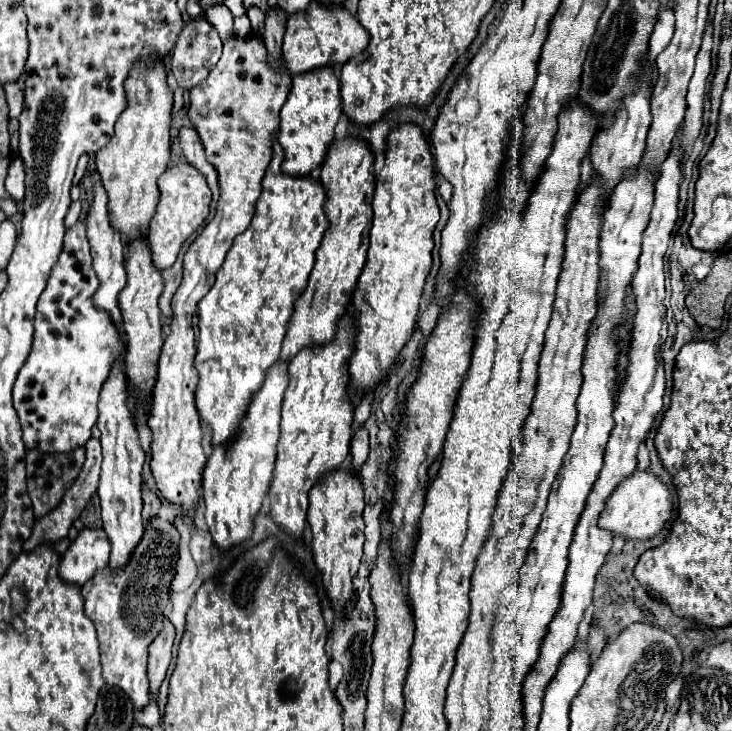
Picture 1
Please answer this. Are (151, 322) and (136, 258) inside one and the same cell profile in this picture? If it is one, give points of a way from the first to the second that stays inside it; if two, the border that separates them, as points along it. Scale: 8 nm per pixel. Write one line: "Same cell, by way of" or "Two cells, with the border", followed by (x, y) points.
Same cell, by way of (153, 320), (142, 291), (133, 266)

